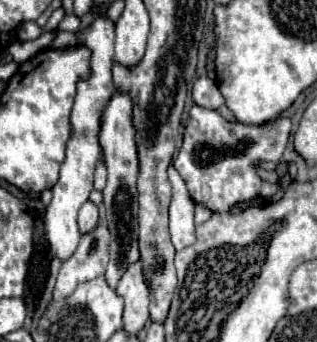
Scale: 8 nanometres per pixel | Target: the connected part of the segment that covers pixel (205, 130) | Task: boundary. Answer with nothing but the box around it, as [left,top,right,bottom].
[173,105,291,211]

